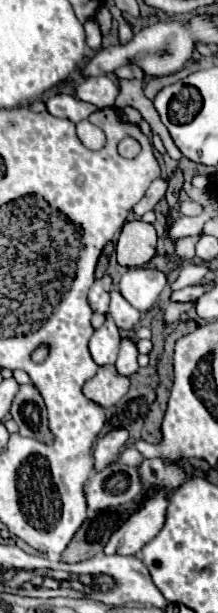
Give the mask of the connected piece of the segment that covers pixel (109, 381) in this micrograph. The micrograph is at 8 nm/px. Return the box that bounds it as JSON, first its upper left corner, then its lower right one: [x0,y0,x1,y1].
[83,366,129,408]

